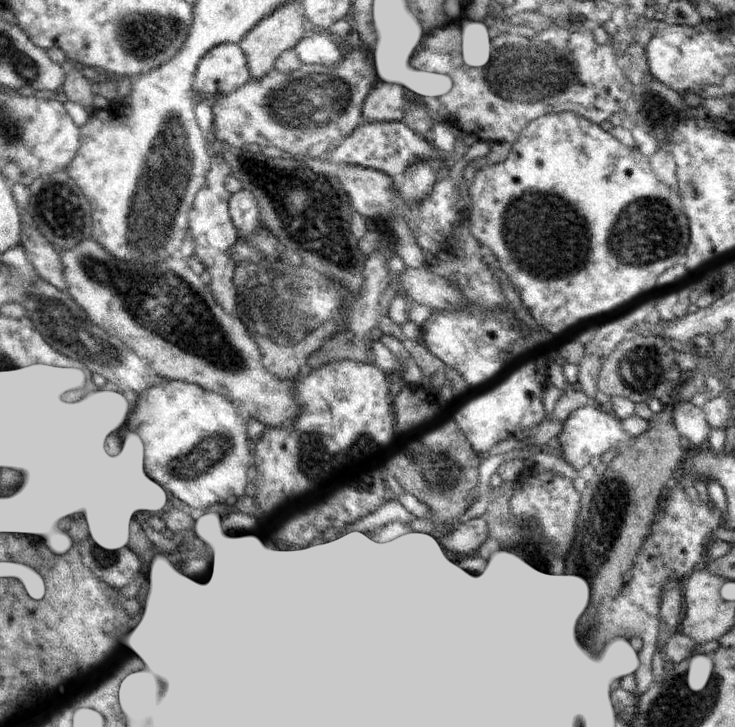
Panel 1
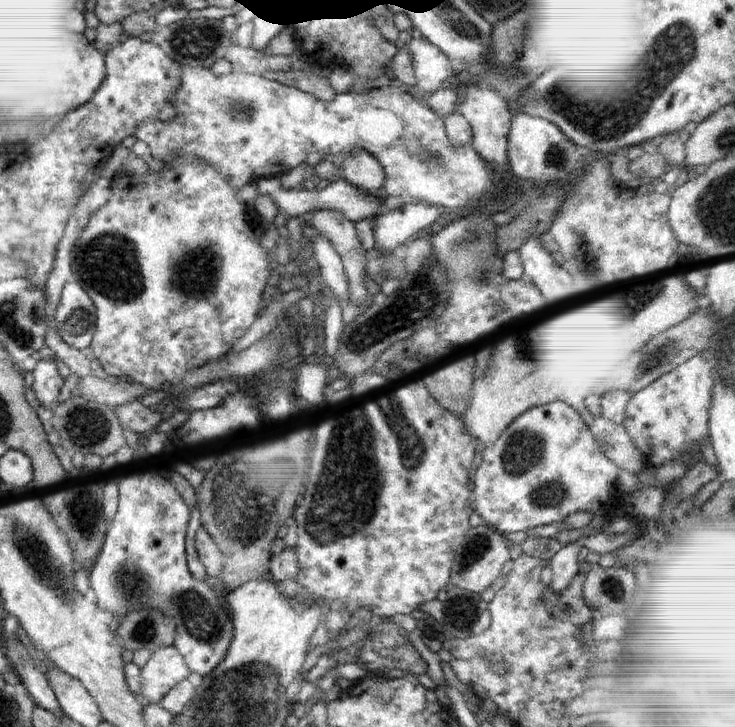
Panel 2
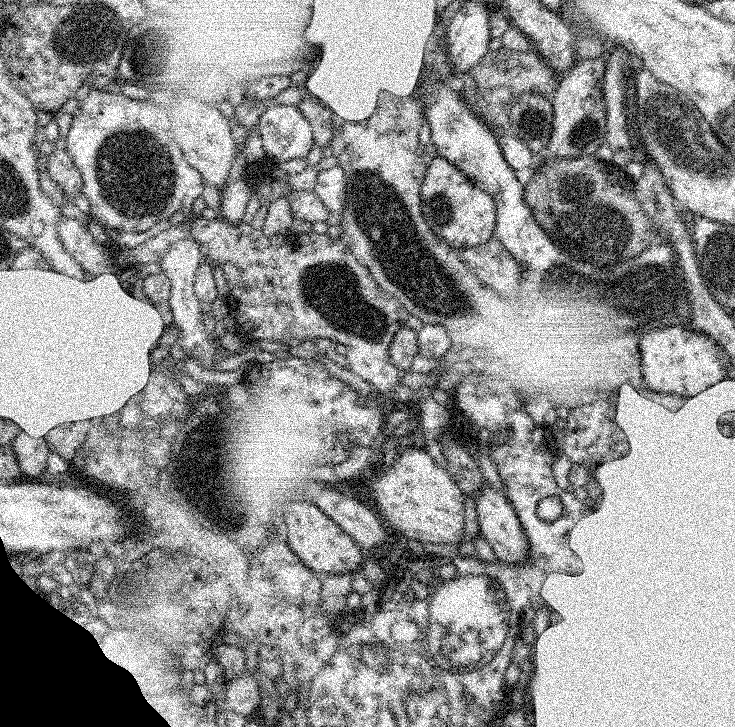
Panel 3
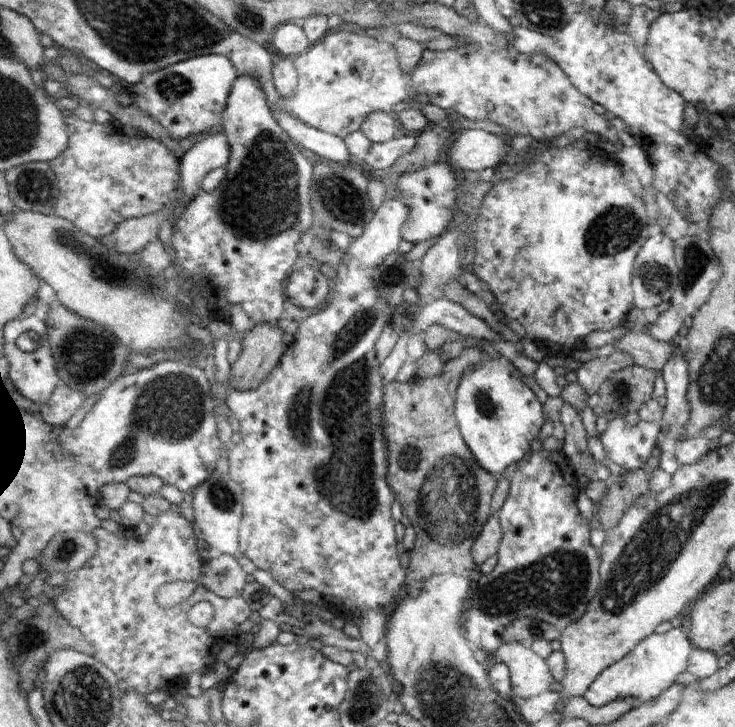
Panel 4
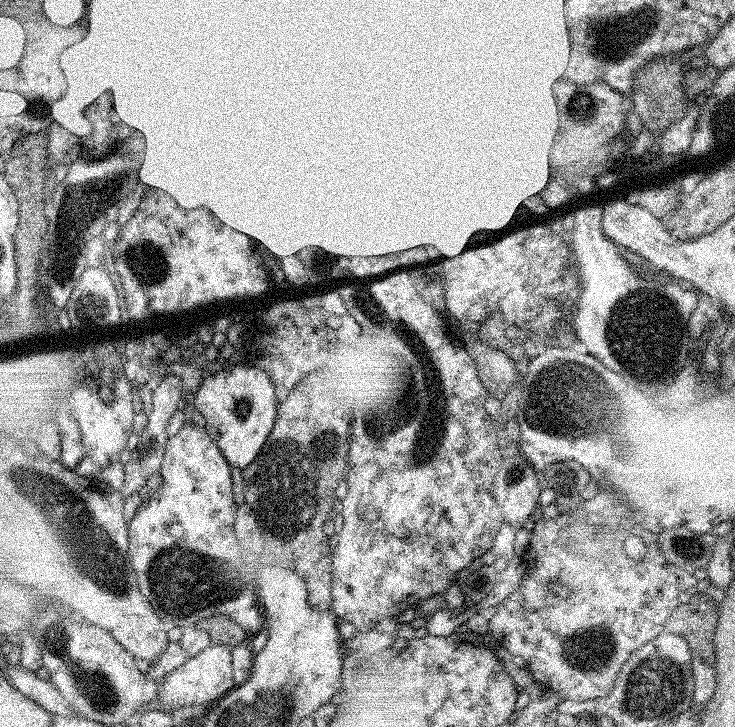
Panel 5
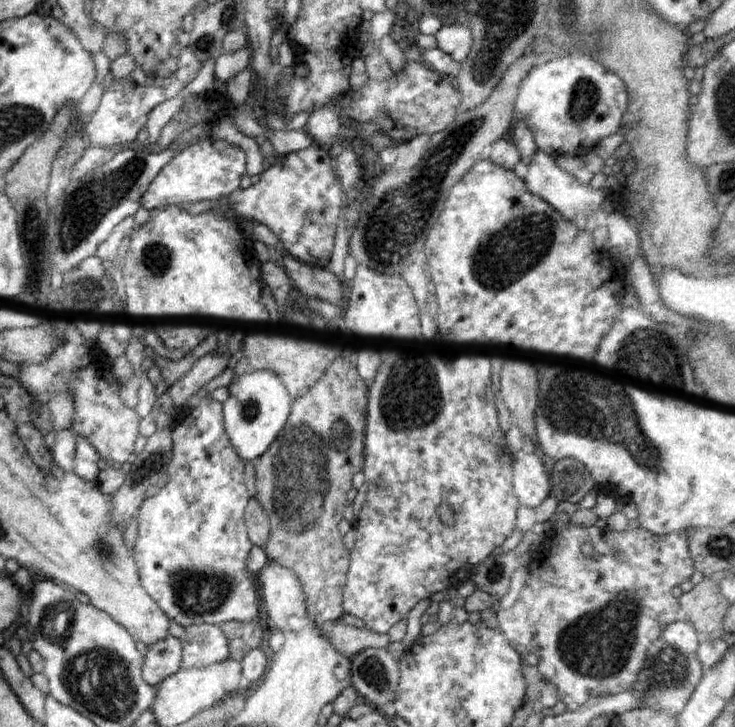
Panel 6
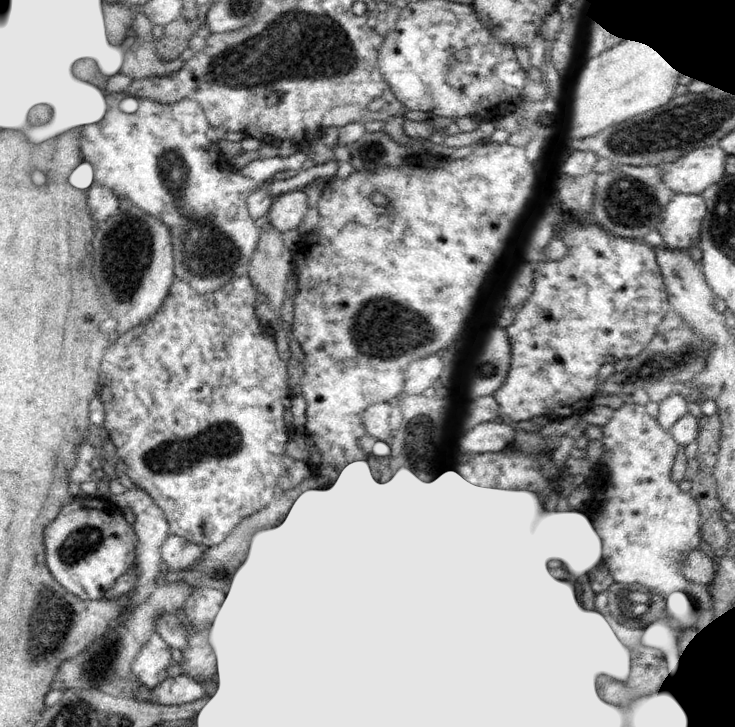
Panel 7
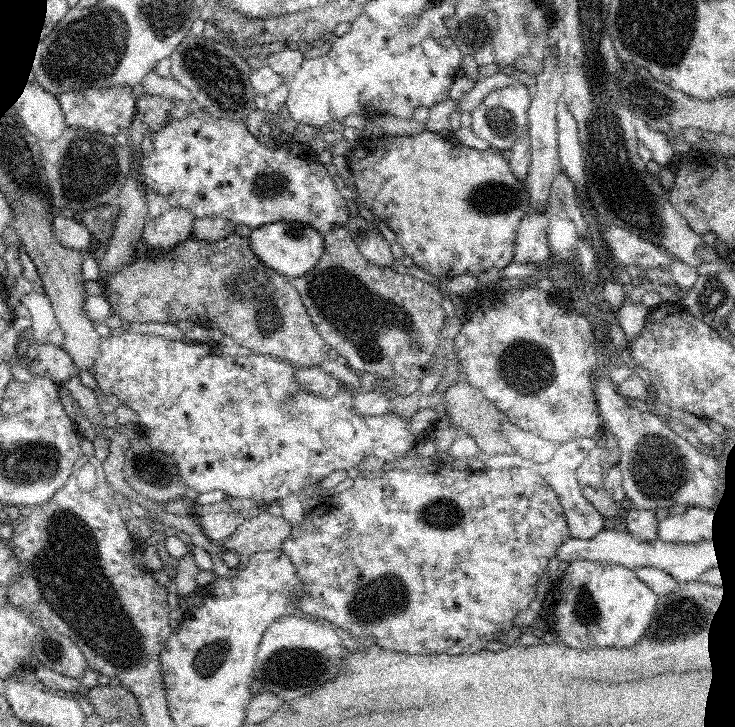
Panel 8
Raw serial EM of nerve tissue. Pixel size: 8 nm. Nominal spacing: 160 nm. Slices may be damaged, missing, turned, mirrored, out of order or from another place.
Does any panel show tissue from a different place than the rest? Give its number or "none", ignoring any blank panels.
3

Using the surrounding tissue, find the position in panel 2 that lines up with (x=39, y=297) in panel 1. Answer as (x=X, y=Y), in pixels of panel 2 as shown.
(x=681, y=332)

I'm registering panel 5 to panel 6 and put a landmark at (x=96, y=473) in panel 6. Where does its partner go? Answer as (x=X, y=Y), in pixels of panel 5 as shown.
(x=90, y=477)

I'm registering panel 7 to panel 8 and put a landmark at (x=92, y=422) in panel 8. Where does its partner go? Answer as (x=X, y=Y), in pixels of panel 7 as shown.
(x=434, y=125)

